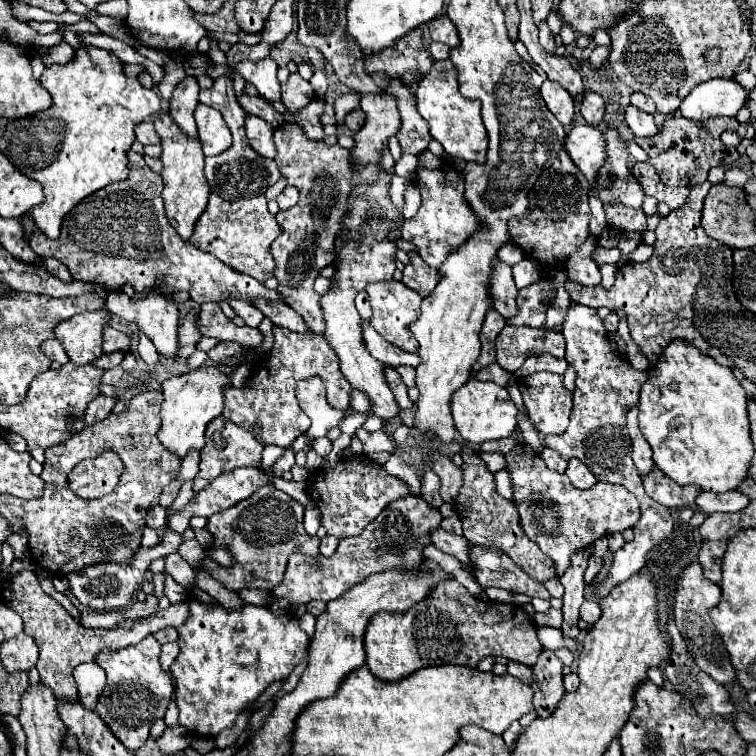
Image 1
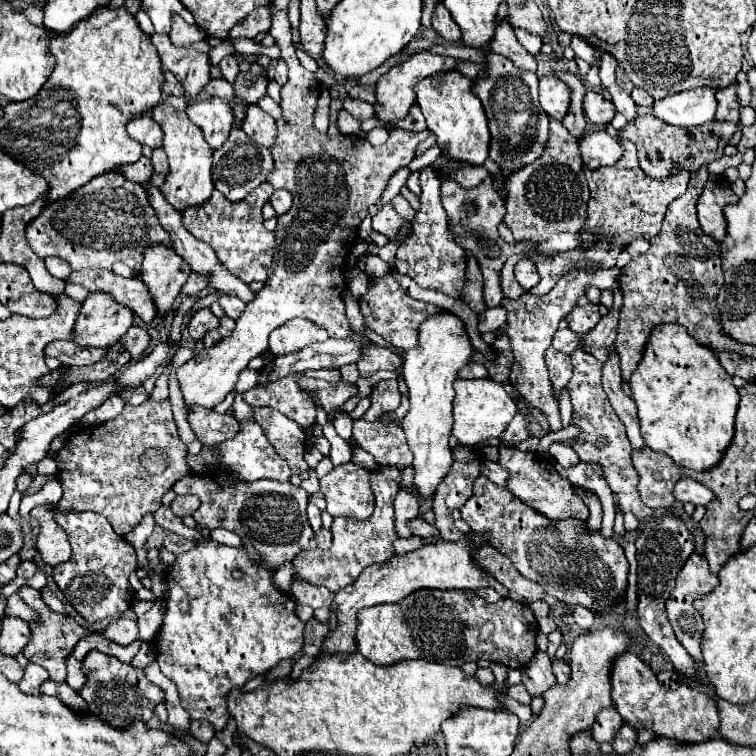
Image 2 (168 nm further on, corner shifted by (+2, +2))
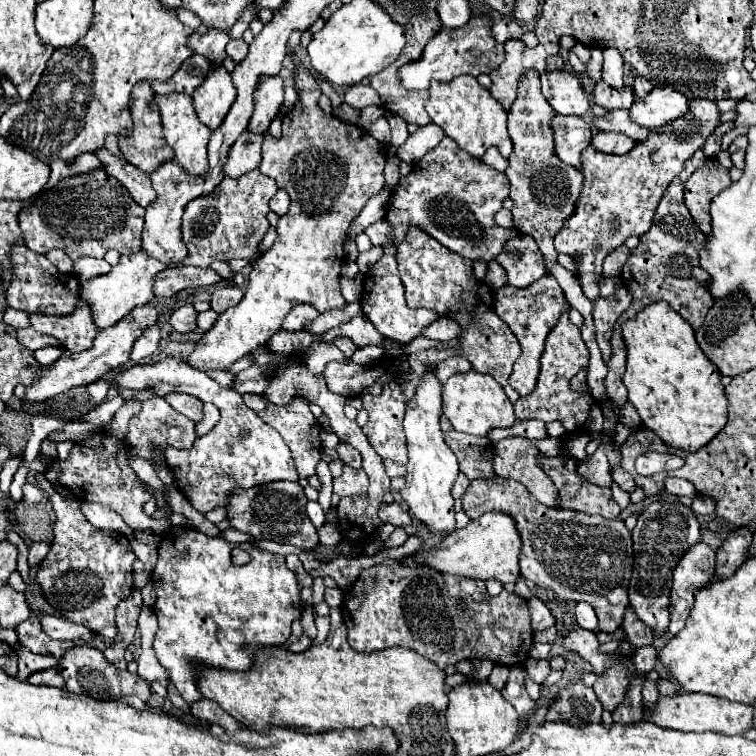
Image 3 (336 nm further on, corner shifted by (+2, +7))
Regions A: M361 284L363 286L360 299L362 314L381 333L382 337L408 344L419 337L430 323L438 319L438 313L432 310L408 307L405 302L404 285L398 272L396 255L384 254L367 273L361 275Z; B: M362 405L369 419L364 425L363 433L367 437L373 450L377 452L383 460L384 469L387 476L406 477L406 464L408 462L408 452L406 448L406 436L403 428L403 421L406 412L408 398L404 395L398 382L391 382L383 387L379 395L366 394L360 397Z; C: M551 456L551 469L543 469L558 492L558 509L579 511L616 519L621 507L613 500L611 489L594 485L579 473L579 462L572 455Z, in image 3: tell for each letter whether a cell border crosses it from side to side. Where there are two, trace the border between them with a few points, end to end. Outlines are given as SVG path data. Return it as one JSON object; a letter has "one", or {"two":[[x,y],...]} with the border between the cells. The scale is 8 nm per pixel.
{"A":"one","B":"one","C":"one"}

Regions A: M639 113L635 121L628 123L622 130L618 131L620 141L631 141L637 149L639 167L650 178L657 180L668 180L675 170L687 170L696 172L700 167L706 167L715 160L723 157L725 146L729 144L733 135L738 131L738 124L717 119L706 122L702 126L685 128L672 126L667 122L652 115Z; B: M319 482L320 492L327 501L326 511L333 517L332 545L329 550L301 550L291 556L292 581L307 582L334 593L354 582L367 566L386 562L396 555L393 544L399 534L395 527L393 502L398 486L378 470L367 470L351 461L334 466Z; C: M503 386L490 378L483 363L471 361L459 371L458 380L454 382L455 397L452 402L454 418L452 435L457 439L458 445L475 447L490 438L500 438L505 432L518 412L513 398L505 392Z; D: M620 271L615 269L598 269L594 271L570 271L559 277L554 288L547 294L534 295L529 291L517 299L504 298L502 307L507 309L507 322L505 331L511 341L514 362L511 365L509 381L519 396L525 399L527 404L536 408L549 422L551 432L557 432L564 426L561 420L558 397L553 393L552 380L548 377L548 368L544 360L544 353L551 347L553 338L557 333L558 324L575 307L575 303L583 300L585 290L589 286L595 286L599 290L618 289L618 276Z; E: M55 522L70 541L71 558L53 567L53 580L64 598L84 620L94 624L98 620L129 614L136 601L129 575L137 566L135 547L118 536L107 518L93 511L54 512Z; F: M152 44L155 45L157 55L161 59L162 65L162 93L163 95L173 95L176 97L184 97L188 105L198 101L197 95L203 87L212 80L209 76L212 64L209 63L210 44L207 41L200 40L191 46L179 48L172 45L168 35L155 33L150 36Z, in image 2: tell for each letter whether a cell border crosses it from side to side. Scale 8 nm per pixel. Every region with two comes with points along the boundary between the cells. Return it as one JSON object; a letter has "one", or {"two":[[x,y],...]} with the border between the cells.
{"A":"one","B":{"two":[[372,471],[369,479],[374,506],[370,515],[361,520],[341,516],[333,519]]},"C":{"two":[[489,377],[473,378],[458,378]]},"D":"one","E":"one","F":{"two":[[162,69],[167,68],[175,76],[183,90],[184,96]]}}

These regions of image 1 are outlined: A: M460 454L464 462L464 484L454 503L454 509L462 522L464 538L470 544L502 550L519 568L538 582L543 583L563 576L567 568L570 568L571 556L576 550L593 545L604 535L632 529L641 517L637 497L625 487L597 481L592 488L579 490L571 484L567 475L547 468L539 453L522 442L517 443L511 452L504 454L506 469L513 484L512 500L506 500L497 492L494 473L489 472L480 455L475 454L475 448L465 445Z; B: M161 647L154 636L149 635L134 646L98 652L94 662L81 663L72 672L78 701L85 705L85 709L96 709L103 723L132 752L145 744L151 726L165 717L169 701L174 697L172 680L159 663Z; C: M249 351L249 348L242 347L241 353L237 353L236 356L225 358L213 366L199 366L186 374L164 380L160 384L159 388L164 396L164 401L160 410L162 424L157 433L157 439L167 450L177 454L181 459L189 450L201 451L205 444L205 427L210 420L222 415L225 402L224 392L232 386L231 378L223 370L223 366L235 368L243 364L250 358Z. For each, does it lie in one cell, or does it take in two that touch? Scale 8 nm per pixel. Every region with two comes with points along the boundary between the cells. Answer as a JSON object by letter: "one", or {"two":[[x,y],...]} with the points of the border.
{"A":{"two":[[512,499],[519,514],[522,530],[552,560],[558,576]]},"B":{"two":[[93,662],[105,675],[105,683],[97,696],[95,708]]},"C":"one"}

